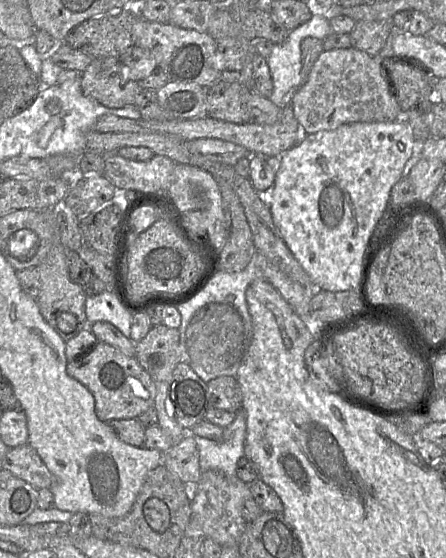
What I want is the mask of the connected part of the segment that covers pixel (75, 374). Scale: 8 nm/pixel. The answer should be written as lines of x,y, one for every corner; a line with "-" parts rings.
96,342
88,348
78,358
79,361
67,363
66,372
91,392
95,400
95,413
100,421
106,423
111,420
137,418
154,407
155,381
135,357
128,357
104,342

